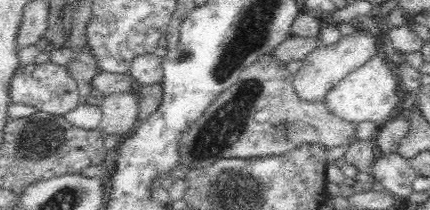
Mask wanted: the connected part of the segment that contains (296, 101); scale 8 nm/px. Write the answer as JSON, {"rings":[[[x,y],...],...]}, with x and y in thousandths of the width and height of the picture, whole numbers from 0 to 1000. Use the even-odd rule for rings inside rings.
{"rings":[[[633,248],[605,267],[591,305],[581,305],[577,324],[570,324],[565,362],[540,400],[533,429],[516,438],[516,448],[507,457],[507,471],[416,648],[412,676],[412,729],[416,733],[414,776],[423,781],[423,790],[435,790],[437,810],[451,810],[451,800],[484,800],[484,790],[493,790],[498,771],[507,771],[507,762],[516,752],[586,757],[609,752],[614,743],[656,743],[656,733],[670,733],[670,724],[679,724],[684,705],[702,695],[702,686],[742,686],[758,710],[767,710],[777,705],[777,695],[802,705],[814,676],[823,676],[830,595],[805,581],[767,538],[767,529],[758,519],[758,495],[753,495],[751,481],[716,486],[695,467],[693,448],[686,438],[684,405],[679,405],[679,381],[684,381],[684,357],[660,305],[642,286]]]}

